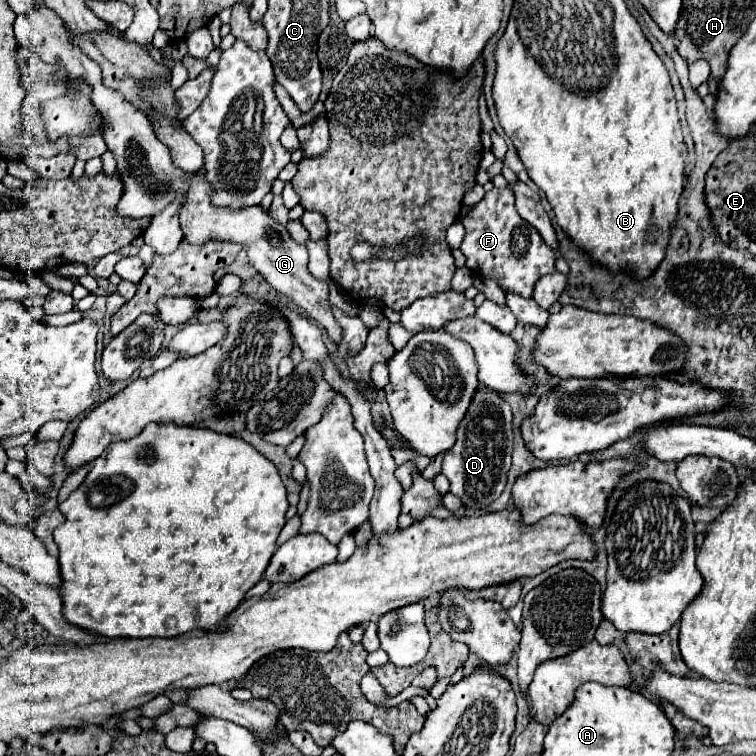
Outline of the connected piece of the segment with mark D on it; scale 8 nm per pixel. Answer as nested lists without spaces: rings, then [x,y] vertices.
[[[476,390],[470,408],[456,432],[456,444],[444,452],[442,474],[450,480],[450,492],[462,498],[464,508],[484,508],[494,502],[506,484],[506,474],[510,470],[514,450],[512,432],[512,408],[510,404],[492,390]]]

